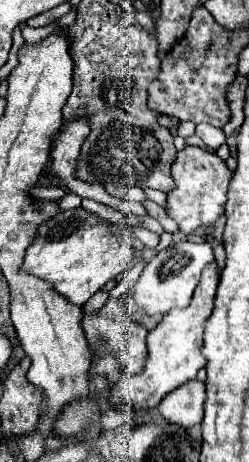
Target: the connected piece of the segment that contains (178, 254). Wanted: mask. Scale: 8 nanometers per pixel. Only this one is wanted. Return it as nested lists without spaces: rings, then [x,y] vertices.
[[[181,240],[181,242],[167,246],[165,250],[159,250],[151,258],[151,262],[147,262],[141,278],[137,280],[133,288],[135,310],[147,312],[149,316],[153,316],[153,314],[165,314],[171,308],[187,308],[193,296],[193,290],[197,288],[201,280],[201,272],[209,264],[215,264],[213,246],[209,242],[195,244],[189,240]]]

